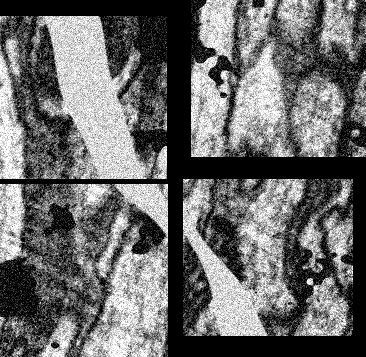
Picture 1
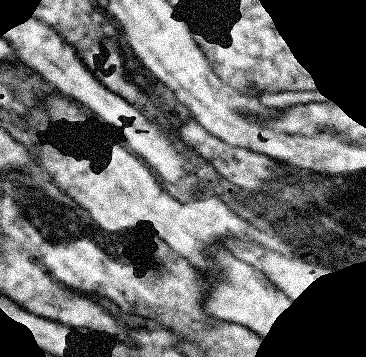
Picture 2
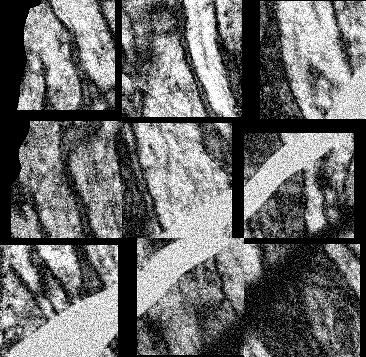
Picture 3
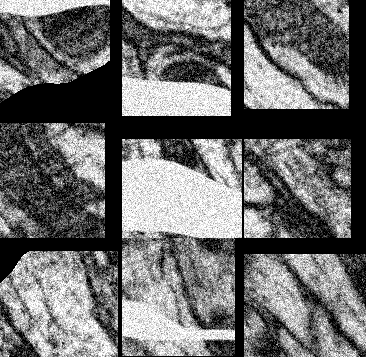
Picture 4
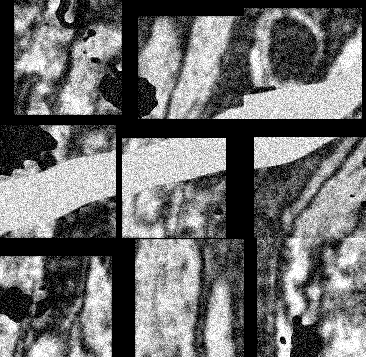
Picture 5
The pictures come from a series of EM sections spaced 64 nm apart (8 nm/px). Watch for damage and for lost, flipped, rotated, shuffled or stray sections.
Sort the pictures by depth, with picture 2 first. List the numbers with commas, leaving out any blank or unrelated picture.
2, 3, 5, 1, 4

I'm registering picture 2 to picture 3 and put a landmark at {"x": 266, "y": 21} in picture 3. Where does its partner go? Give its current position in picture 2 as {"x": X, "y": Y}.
{"x": 102, "y": 27}

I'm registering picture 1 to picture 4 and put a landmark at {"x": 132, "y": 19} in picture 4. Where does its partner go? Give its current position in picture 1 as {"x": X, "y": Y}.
{"x": 26, "y": 169}

